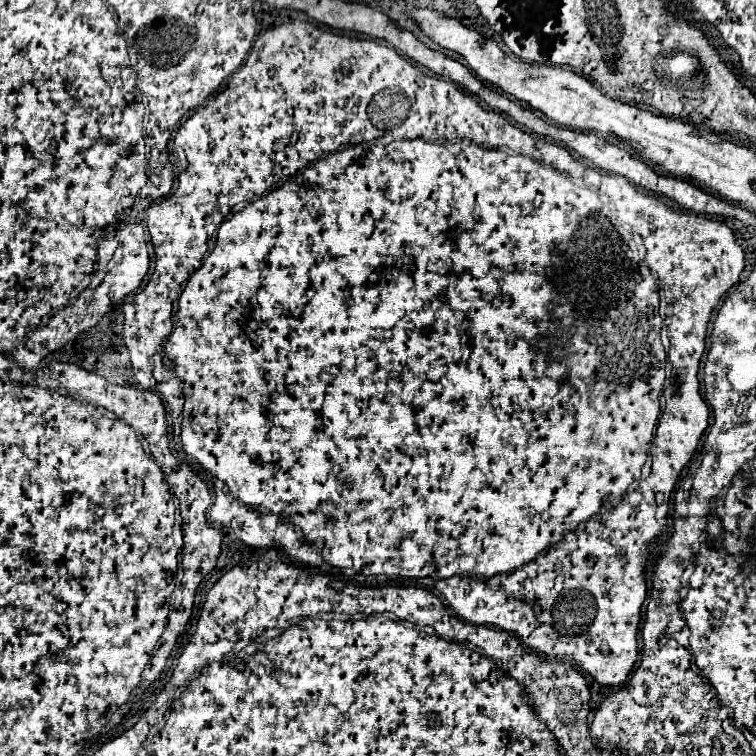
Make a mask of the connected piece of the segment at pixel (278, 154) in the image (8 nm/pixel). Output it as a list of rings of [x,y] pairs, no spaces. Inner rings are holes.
[[[296,19],[296,20],[292,20],[292,21],[290,21],[290,23],[282,23],[282,25],[278,25],[278,27],[274,27],[274,29],[270,29],[270,31],[266,31],[266,33],[264,33],[264,35],[260,35],[260,37],[258,37],[258,39],[256,39],[256,41],[254,41],[254,45],[252,45],[252,49],[250,49],[250,53],[248,53],[248,59],[246,59],[246,63],[244,63],[244,65],[242,65],[242,67],[240,67],[240,69],[238,69],[238,71],[236,71],[236,73],[234,73],[234,75],[232,75],[232,77],[230,77],[230,81],[228,81],[228,85],[226,85],[226,87],[224,87],[224,91],[220,91],[220,93],[218,93],[218,95],[216,95],[216,97],[214,97],[214,99],[210,99],[210,103],[206,103],[206,105],[204,105],[204,107],[200,107],[200,109],[198,109],[198,111],[196,111],[196,113],[194,113],[194,115],[192,115],[192,117],[190,117],[190,119],[188,119],[188,121],[186,121],[186,123],[182,123],[182,127],[180,127],[180,129],[178,129],[178,133],[176,133],[176,137],[174,137],[174,141],[172,141],[172,149],[170,149],[170,155],[172,155],[172,157],[170,157],[170,159],[172,159],[172,165],[174,165],[174,169],[184,169],[184,171],[180,171],[180,173],[178,173],[178,177],[176,177],[176,181],[178,181],[178,183],[176,183],[176,187],[174,187],[174,191],[172,191],[172,193],[174,193],[174,195],[168,195],[168,197],[162,197],[162,199],[158,199],[158,201],[154,201],[154,203],[152,203],[152,205],[150,205],[150,209],[148,209],[148,213],[146,213],[146,223],[148,223],[148,231],[150,231],[150,237],[152,237],[152,245],[154,245],[154,253],[156,253],[156,267],[154,267],[154,273],[152,273],[152,275],[150,275],[150,279],[148,279],[148,281],[146,281],[146,285],[144,285],[144,287],[142,287],[142,289],[140,289],[140,291],[136,291],[136,293],[132,293],[132,295],[128,295],[128,297],[124,297],[124,299],[120,299],[120,301],[118,301],[118,303],[116,303],[116,305],[114,305],[114,307],[112,307],[112,309],[110,309],[110,311],[108,311],[108,313],[106,313],[106,315],[104,315],[104,317],[102,317],[102,319],[100,319],[100,323],[98,323],[98,325],[96,325],[96,327],[94,327],[94,329],[90,329],[90,331],[88,331],[88,333],[84,333],[84,335],[78,335],[78,339],[76,339],[76,341],[72,341],[72,343],[70,343],[70,345],[66,345],[66,347],[64,347],[64,349],[60,349],[60,351],[56,351],[56,353],[52,353],[52,355],[50,355],[50,357],[52,357],[52,359],[58,359],[58,361],[66,361],[66,363],[76,363],[76,365],[78,365],[78,367],[84,367],[84,369],[88,369],[88,371],[94,371],[94,373],[96,373],[96,375],[102,375],[102,377],[104,377],[104,379],[108,379],[108,381],[110,381],[110,383],[116,383],[116,385],[126,385],[126,379],[170,379],[170,377],[172,377],[172,369],[170,369],[170,367],[168,367],[168,365],[166,365],[166,363],[164,363],[164,359],[170,359],[170,361],[172,361],[172,363],[174,363],[174,365],[176,365],[176,375],[178,375],[178,377],[180,377],[180,379],[182,379],[182,381],[184,381],[184,399],[186,399],[186,403],[184,403],[184,409],[182,409],[182,417],[184,417],[184,421],[182,421],[182,445],[184,445],[184,451],[186,451],[186,453],[187,453],[187,454],[188,454],[188,455],[190,455],[190,456],[192,456],[192,457],[194,457],[194,458],[195,458],[195,459],[196,459],[196,460],[197,460],[197,461],[198,461],[198,462],[199,462],[199,463],[200,463],[200,464],[201,464],[201,465],[202,465],[202,466],[203,466],[203,468],[204,468],[204,469],[208,469],[208,471],[210,471],[210,473],[212,473],[212,475],[216,475],[216,477],[218,477],[218,479],[222,479],[222,481],[224,481],[224,483],[226,483],[226,485],[228,485],[228,489],[230,489],[230,493],[232,493],[232,495],[234,495],[234,497],[236,497],[236,499],[240,499],[240,501],[242,501],[242,503],[246,503],[246,505],[250,505],[250,507],[262,507],[262,509],[266,509],[266,511],[272,511],[272,513],[276,513],[276,515],[280,515],[280,517],[284,517],[284,519],[286,519],[286,521],[290,521],[290,523],[292,523],[292,525],[296,525],[296,527],[300,527],[300,529],[302,529],[302,533],[304,533],[304,539],[308,539],[308,541],[310,541],[310,543],[314,543],[314,545],[316,545],[316,547],[318,547],[318,553],[320,553],[320,555],[322,555],[322,559],[324,559],[324,561],[326,561],[326,563],[330,563],[330,565],[338,565],[338,567],[354,567],[354,569],[356,569],[356,571],[358,571],[358,573],[364,573],[364,575],[382,575],[382,573],[384,573],[384,575],[390,575],[390,577],[392,577],[392,575],[400,575],[400,577],[430,577],[430,579],[448,579],[448,577],[452,577],[452,575],[462,575],[462,577],[454,577],[454,591],[440,591],[440,593],[442,593],[442,595],[444,595],[444,599],[446,599],[446,601],[447,601],[447,602],[448,602],[448,605],[449,605],[449,606],[450,606],[450,607],[451,607],[451,608],[452,608],[452,610],[453,610],[453,611],[454,611],[454,613],[456,613],[456,615],[458,615],[458,616],[460,616],[460,617],[461,617],[461,618],[462,618],[462,619],[463,619],[463,620],[464,620],[464,621],[466,621],[466,622],[468,622],[468,623],[476,623],[476,625],[494,625],[494,627],[498,627],[498,629],[504,629],[504,631],[510,631],[510,633],[516,633],[516,635],[518,635],[518,637],[520,637],[520,641],[522,641],[522,643],[524,643],[524,645],[526,645],[526,647],[528,647],[528,649],[530,649],[530,651],[534,651],[534,653],[540,653],[540,655],[546,655],[546,657],[550,657],[550,659],[554,659],[554,661],[562,661],[562,663],[572,663],[572,665],[576,665],[576,667],[580,667],[580,669],[582,669],[582,671],[584,671],[584,673],[588,673],[588,675],[590,675],[590,677],[594,677],[594,679],[596,679],[596,681],[598,681],[598,683],[600,683],[600,685],[606,685],[606,687],[612,687],[612,685],[614,685],[614,687],[618,687],[618,685],[622,685],[622,683],[624,683],[624,681],[626,681],[626,679],[628,679],[628,673],[630,673],[630,671],[632,671],[632,667],[634,667],[634,663],[636,663],[636,657],[638,657],[638,643],[636,643],[636,633],[638,633],[638,623],[640,623],[640,607],[642,607],[642,603],[644,603],[644,599],[646,599],[646,593],[648,593],[648,587],[646,587],[646,573],[644,573],[644,571],[646,571],[646,563],[648,563],[648,557],[650,557],[650,553],[648,553],[648,545],[650,545],[650,543],[652,543],[652,541],[656,541],[656,539],[658,539],[658,537],[660,537],[660,535],[662,535],[662,533],[666,533],[666,529],[668,529],[668,499],[670,499],[670,493],[672,493],[672,489],[674,489],[674,485],[676,485],[676,479],[678,479],[678,475],[680,475],[680,471],[682,471],[682,467],[684,467],[684,465],[686,465],[686,463],[688,463],[688,461],[690,461],[690,457],[692,457],[692,453],[694,453],[694,449],[696,449],[696,445],[698,445],[698,439],[700,439],[700,435],[702,435],[702,433],[704,433],[704,429],[706,429],[706,427],[708,427],[708,415],[710,415],[710,411],[708,411],[708,405],[706,405],[706,403],[704,403],[704,399],[702,399],[702,395],[700,395],[700,383],[698,383],[698,365],[700,365],[700,357],[702,357],[702,353],[704,353],[704,339],[706,339],[706,329],[708,329],[708,321],[710,321],[710,313],[712,313],[712,309],[714,309],[714,307],[716,307],[716,305],[718,305],[718,301],[720,301],[720,299],[722,299],[722,295],[724,295],[724,293],[728,293],[728,291],[730,291],[730,289],[732,289],[732,287],[734,287],[734,285],[736,285],[736,283],[738,283],[738,277],[740,277],[740,271],[742,271],[742,269],[744,269],[744,251],[742,251],[742,247],[740,247],[740,245],[738,245],[738,243],[736,243],[736,239],[734,239],[734,233],[732,233],[732,229],[730,229],[730,227],[728,227],[728,225],[724,225],[724,223],[720,223],[720,221],[712,221],[712,219],[706,219],[706,217],[704,217],[704,213],[698,213],[698,214],[703,214],[703,215],[696,215],[696,213],[688,213],[688,212],[690,212],[690,211],[688,211],[688,209],[684,209],[684,207],[682,207],[682,205],[678,205],[678,203],[676,203],[676,201],[672,201],[672,199],[668,199],[668,205],[667,205],[667,204],[666,204],[666,203],[665,203],[665,201],[666,201],[666,198],[668,198],[668,197],[666,197],[666,195],[660,195],[660,193],[652,193],[652,191],[648,191],[648,189],[642,189],[642,187],[638,187],[638,185],[636,185],[636,183],[632,183],[632,181],[630,181],[630,179],[624,179],[624,178],[626,178],[626,177],[612,177],[612,175],[618,175],[618,173],[610,173],[610,171],[604,171],[604,169],[600,169],[600,167],[596,167],[596,165],[594,165],[594,163],[590,163],[590,161],[586,161],[586,159],[584,159],[584,157],[580,157],[580,155],[578,155],[578,153],[576,153],[576,151],[574,151],[574,149],[570,149],[570,147],[566,147],[566,145],[564,145],[564,143],[556,143],[556,141],[554,141],[554,139],[550,139],[550,137],[544,137],[544,135],[543,135],[543,136],[539,136],[539,135],[535,135],[535,134],[534,134],[534,135],[533,135],[533,134],[532,134],[532,133],[529,133],[529,132],[526,132],[526,133],[524,133],[524,129],[522,129],[522,128],[520,128],[520,127],[518,127],[518,126],[516,126],[516,127],[514,127],[514,125],[513,125],[513,124],[512,124],[512,123],[508,123],[508,121],[506,121],[506,117],[505,117],[505,116],[504,116],[504,115],[503,115],[503,114],[502,114],[502,115],[500,115],[500,114],[501,114],[501,113],[497,113],[497,112],[494,112],[494,111],[486,111],[486,109],[484,109],[484,107],[480,107],[480,105],[478,105],[478,103],[476,103],[476,101],[474,101],[474,99],[472,99],[472,97],[470,97],[470,95],[466,95],[466,93],[462,93],[462,91],[460,91],[460,89],[458,89],[458,87],[456,87],[456,85],[454,85],[454,83],[452,83],[452,81],[444,81],[444,79],[438,79],[438,77],[430,77],[430,75],[426,75],[426,77],[424,77],[424,75],[426,75],[426,73],[422,73],[422,71],[420,71],[420,69],[418,69],[418,67],[414,67],[414,65],[412,65],[412,63],[410,63],[410,61],[406,61],[406,59],[404,59],[404,57],[402,57],[402,55],[400,55],[400,53],[396,53],[396,51],[394,51],[394,49],[392,49],[392,47],[386,47],[386,45],[382,45],[382,43],[376,43],[376,41],[372,41],[372,39],[358,39],[358,37],[346,37],[346,35],[336,35],[336,33],[332,33],[332,31],[324,31],[324,29],[320,29],[320,27],[316,27],[316,25],[312,25],[312,23],[304,23],[304,21],[301,21],[301,20],[298,20],[298,19]],[[342,145],[352,145],[352,147],[346,147],[346,149],[344,149],[344,151],[338,151],[338,149],[340,149],[340,147],[342,147]],[[286,177],[290,177],[290,179],[288,179],[288,181],[286,181],[286,183],[284,183],[284,185],[280,185],[280,187],[278,187],[278,189],[274,189],[274,187],[276,187],[276,185],[278,185],[278,183],[280,183],[280,179],[286,179]],[[266,189],[268,189],[268,191],[270,191],[270,193],[268,193],[268,195],[264,195],[264,192],[265,192],[265,191],[266,191]],[[254,197],[256,197],[256,199],[258,199],[258,197],[260,197],[260,199],[258,199],[258,201],[254,201],[254,203],[250,203],[250,205],[246,205],[246,207],[244,207],[244,209],[242,209],[242,211],[238,211],[238,213],[236,213],[236,215],[234,215],[234,217],[232,217],[232,219],[226,219],[226,215],[228,215],[228,213],[230,213],[230,207],[236,207],[236,205],[240,205],[240,203],[242,203],[242,201],[244,201],[244,203],[246,203],[246,201],[252,201],[252,199],[254,199]],[[216,229],[218,229],[218,237],[216,237],[216,247],[214,247],[214,249],[212,249],[212,251],[210,251],[210,253],[208,253],[208,255],[206,255],[206,251],[208,251],[208,249],[210,249],[210,245],[212,245],[212,243],[214,243],[214,233],[216,233]],[[574,365],[576,365],[576,367],[578,367],[578,365],[580,365],[580,367],[588,367],[588,371],[582,371],[582,375],[576,375],[576,373],[574,373]],[[608,379],[610,379],[610,381],[614,381],[614,383],[612,383],[612,387],[616,387],[616,389],[614,389],[614,393],[610,393],[610,395],[608,395],[608,397],[606,397],[606,391],[602,391],[602,381],[608,381]],[[662,391],[664,391],[664,393],[666,393],[666,407],[664,407],[664,413],[662,413],[662,417],[660,417],[660,395],[662,395]],[[618,497],[622,497],[622,499],[620,499],[620,501],[618,501],[618,503],[616,503],[616,505],[614,505],[614,507],[612,507],[612,509],[610,509],[610,513],[606,513],[606,515],[602,515],[602,517],[596,517],[596,519],[590,519],[590,517],[592,517],[592,515],[596,515],[596,513],[600,513],[600,511],[602,511],[602,507],[606,507],[606,505],[610,505],[610,503],[612,503],[612,501],[614,501],[614,499],[618,499]],[[580,523],[584,523],[584,529],[576,529],[576,527],[578,527],[578,525],[580,525]]]

